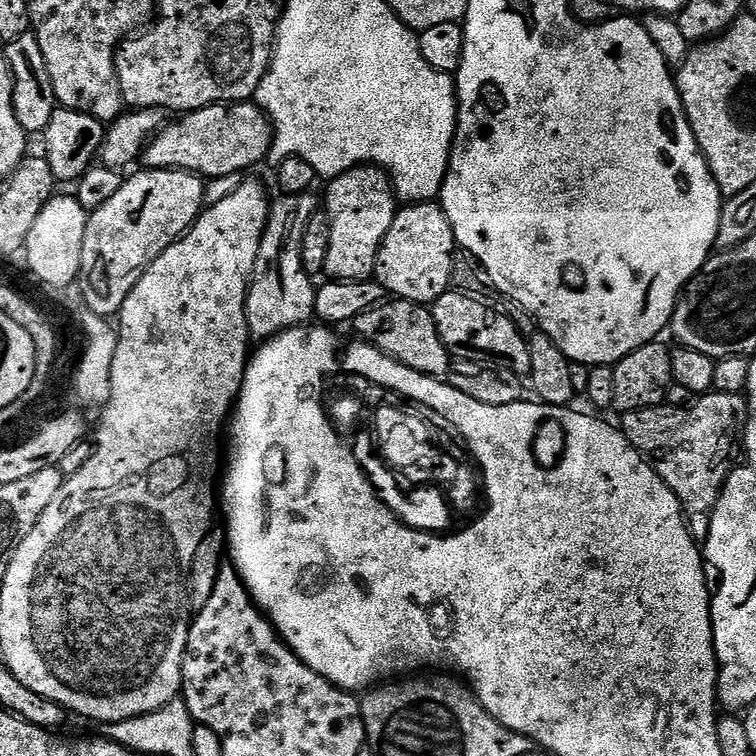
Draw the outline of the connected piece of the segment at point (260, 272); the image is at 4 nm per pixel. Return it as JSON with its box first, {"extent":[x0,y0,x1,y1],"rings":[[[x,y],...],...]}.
{"extent":[244,192,318,341],"rings":[[[303,192],[297,196],[281,195],[280,200],[271,201],[266,230],[258,246],[258,262],[252,271],[252,283],[248,286],[248,301],[244,303],[248,335],[253,341],[271,340],[280,332],[307,325],[315,317],[317,285],[302,266],[302,238],[306,234],[306,226],[310,226],[310,218],[318,210],[318,200],[314,197],[312,192]]]}

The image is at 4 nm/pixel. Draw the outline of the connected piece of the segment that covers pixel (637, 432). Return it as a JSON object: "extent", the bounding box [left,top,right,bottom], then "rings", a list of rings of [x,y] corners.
{"extent":[622,390,748,542],"rings":[[[715,390],[699,397],[691,408],[644,408],[641,412],[623,413],[622,431],[634,451],[639,452],[662,478],[662,482],[678,498],[680,509],[688,521],[688,533],[697,542],[708,537],[712,512],[738,460],[738,445],[742,440],[742,429],[748,422],[748,402],[741,394],[722,394]]]}

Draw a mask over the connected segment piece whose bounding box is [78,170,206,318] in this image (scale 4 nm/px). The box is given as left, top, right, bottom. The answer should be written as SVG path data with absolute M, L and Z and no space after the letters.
M140 170L137 176L128 176L123 186L98 210L90 213L82 241L81 270L78 279L78 291L84 295L86 306L94 314L112 318L119 313L126 302L130 290L138 286L144 272L185 232L204 211L205 181L192 172L162 172L159 170Z

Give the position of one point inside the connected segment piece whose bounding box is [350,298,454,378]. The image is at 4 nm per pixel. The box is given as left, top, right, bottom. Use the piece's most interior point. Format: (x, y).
(405, 331)

